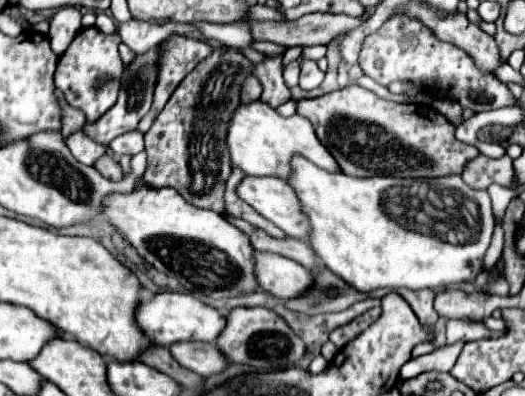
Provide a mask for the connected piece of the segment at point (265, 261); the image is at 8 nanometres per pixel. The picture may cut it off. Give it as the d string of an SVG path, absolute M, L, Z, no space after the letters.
M256 252L256 276L266 292L284 302L302 298L314 286L314 276L308 268L268 252Z

